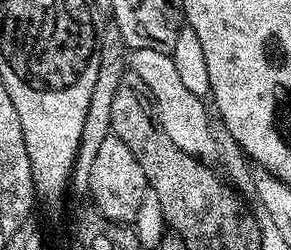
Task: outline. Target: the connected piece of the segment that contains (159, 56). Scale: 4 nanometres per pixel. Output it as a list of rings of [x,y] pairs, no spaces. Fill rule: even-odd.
[[[133,49],[127,54],[127,68],[134,75],[138,75],[142,83],[146,83],[148,93],[152,97],[152,106],[156,108],[156,121],[162,127],[162,131],[170,135],[170,143],[174,143],[174,147],[182,147],[186,155],[194,155],[202,162],[215,162],[218,156],[212,134],[214,121],[213,118],[212,121],[208,118],[209,106],[182,83],[181,76],[174,67],[172,54]]]

